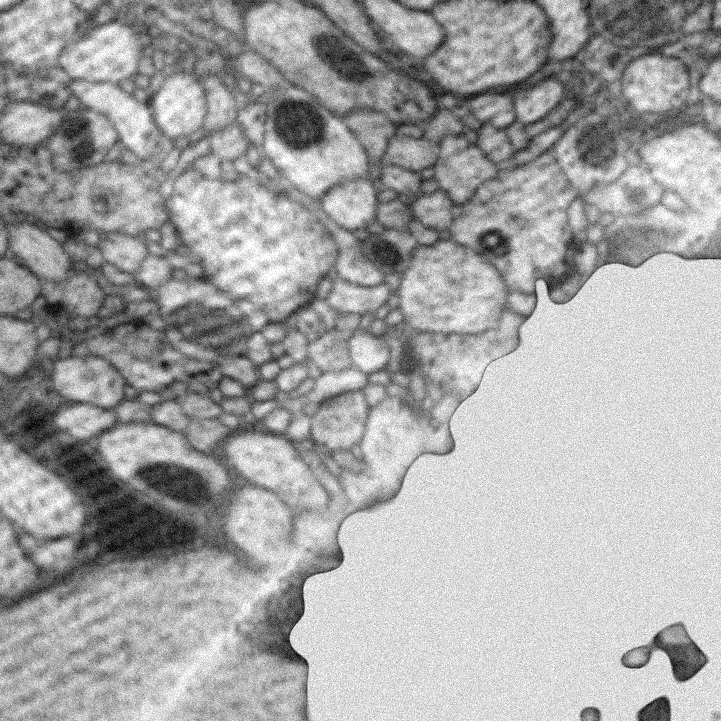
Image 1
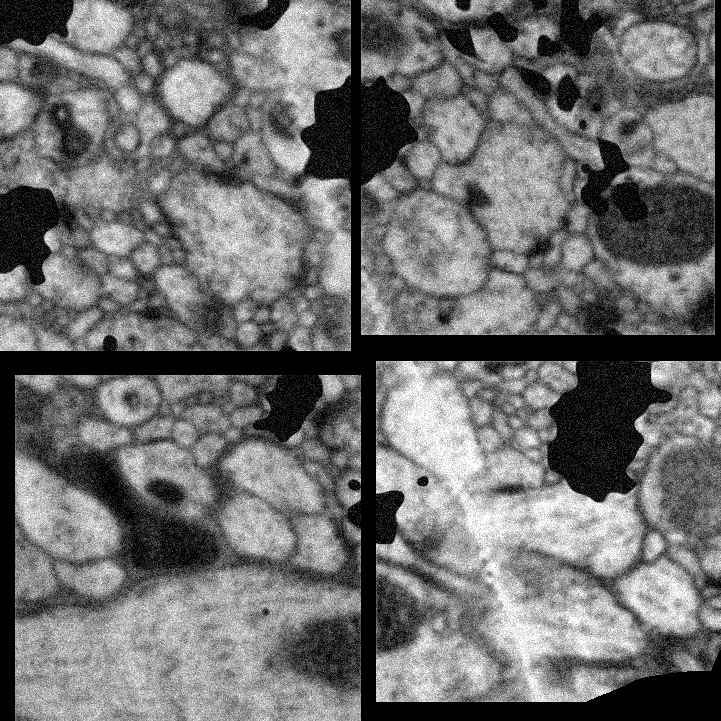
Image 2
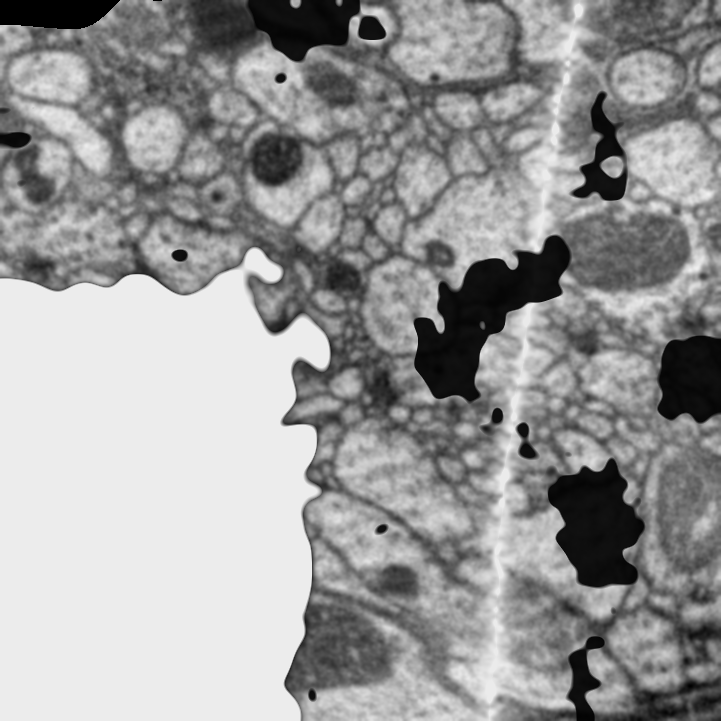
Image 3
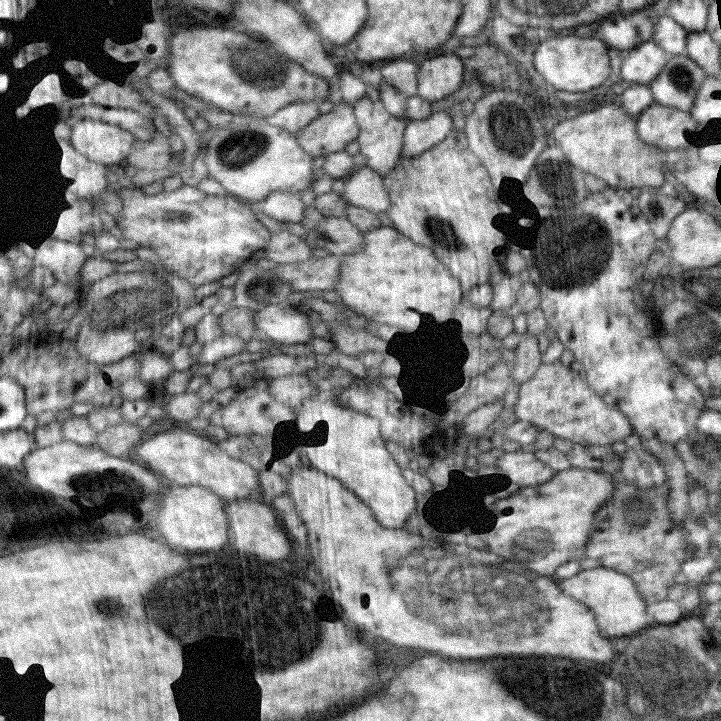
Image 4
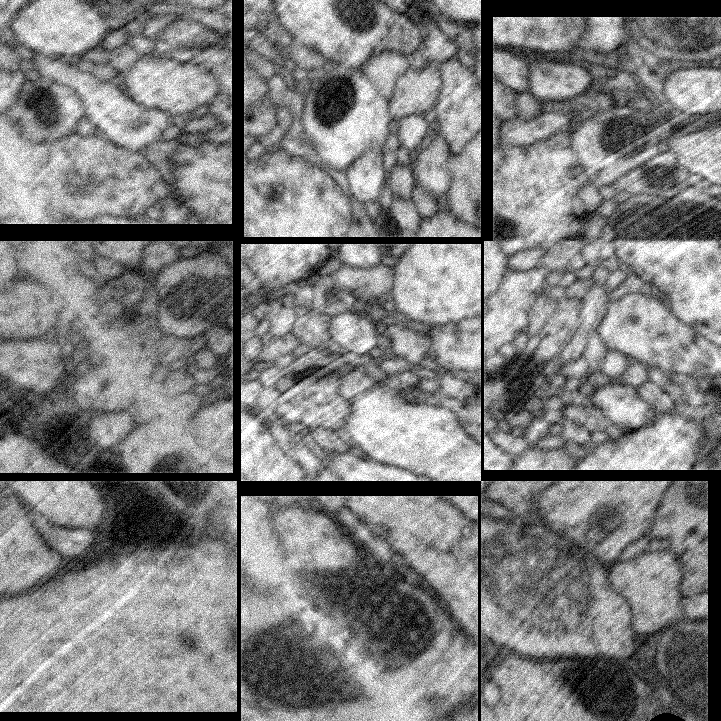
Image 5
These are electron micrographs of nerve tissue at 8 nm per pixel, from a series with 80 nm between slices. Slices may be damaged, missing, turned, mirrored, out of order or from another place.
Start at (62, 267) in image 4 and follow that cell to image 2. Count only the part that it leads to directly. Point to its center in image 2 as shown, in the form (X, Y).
(117, 240)

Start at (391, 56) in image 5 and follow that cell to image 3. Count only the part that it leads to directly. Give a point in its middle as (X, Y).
(344, 153)

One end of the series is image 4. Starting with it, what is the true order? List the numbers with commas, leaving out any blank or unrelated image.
4, 5, 1, 3, 2

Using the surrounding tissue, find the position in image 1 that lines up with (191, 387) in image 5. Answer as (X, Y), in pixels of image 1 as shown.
(220, 416)

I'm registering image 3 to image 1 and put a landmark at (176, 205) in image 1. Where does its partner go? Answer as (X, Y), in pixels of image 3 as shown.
(153, 245)

